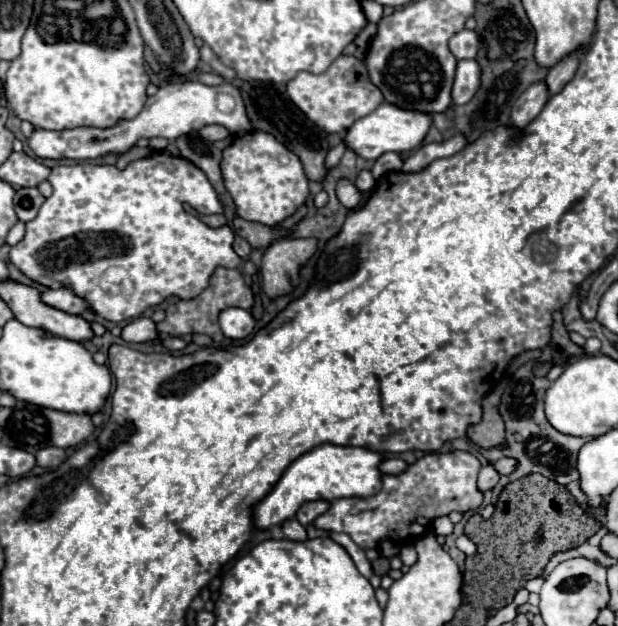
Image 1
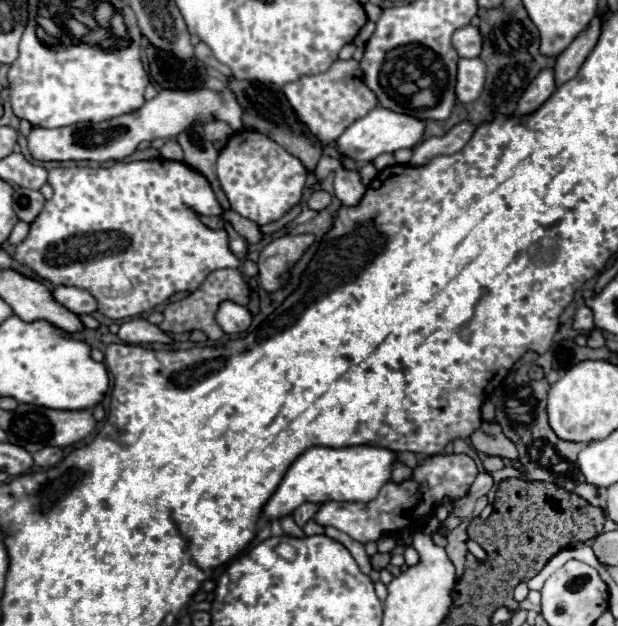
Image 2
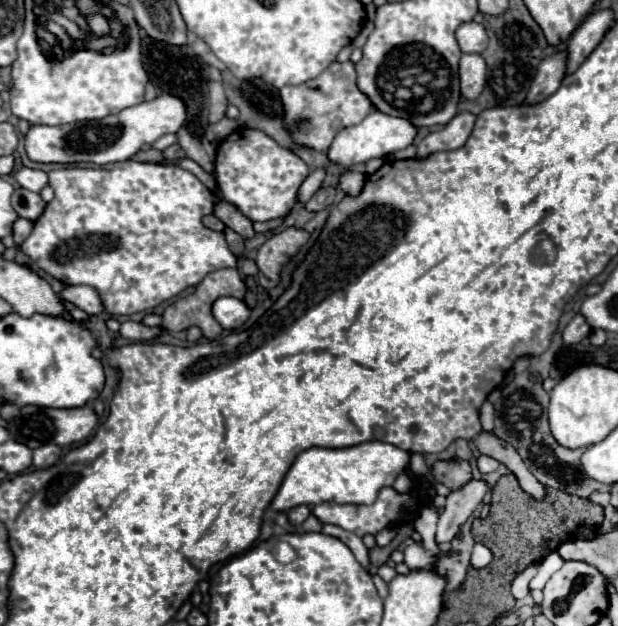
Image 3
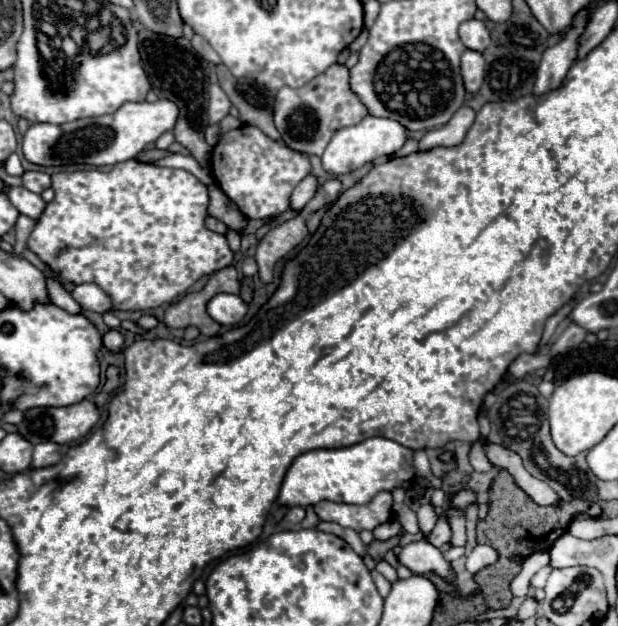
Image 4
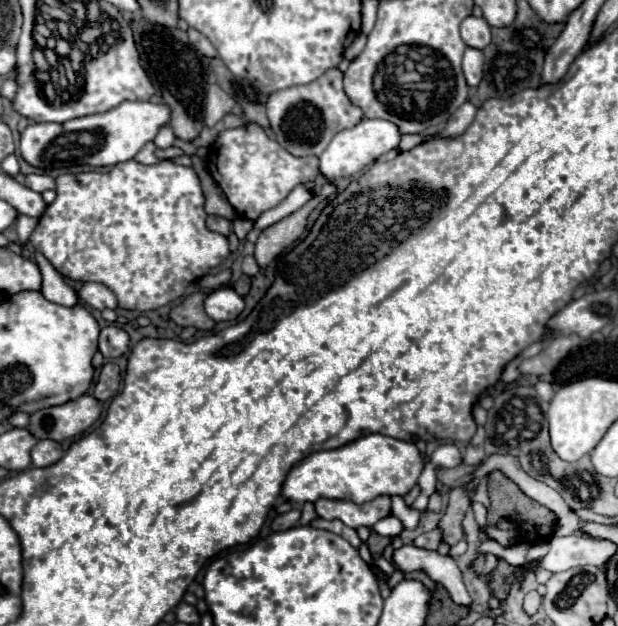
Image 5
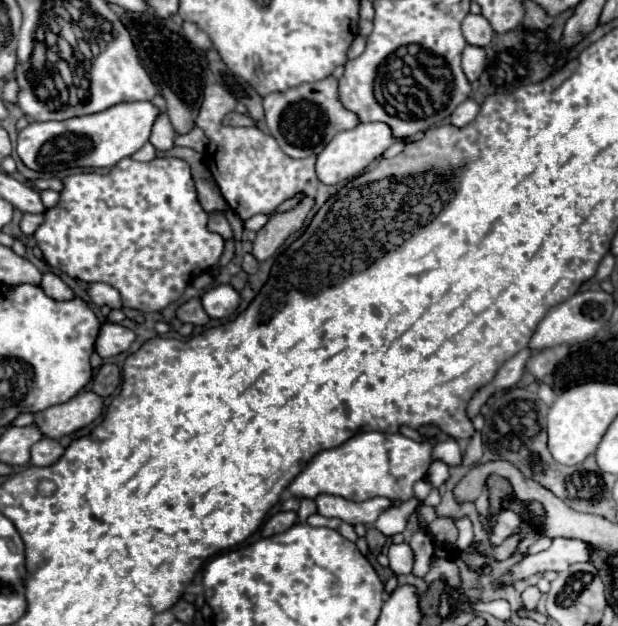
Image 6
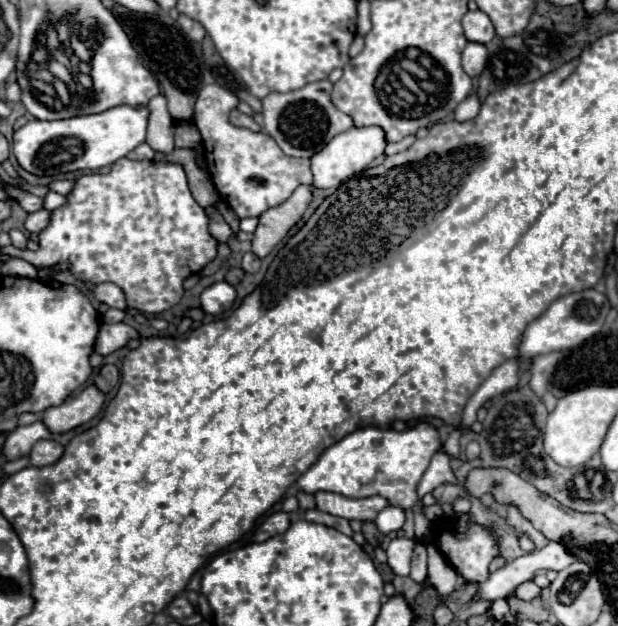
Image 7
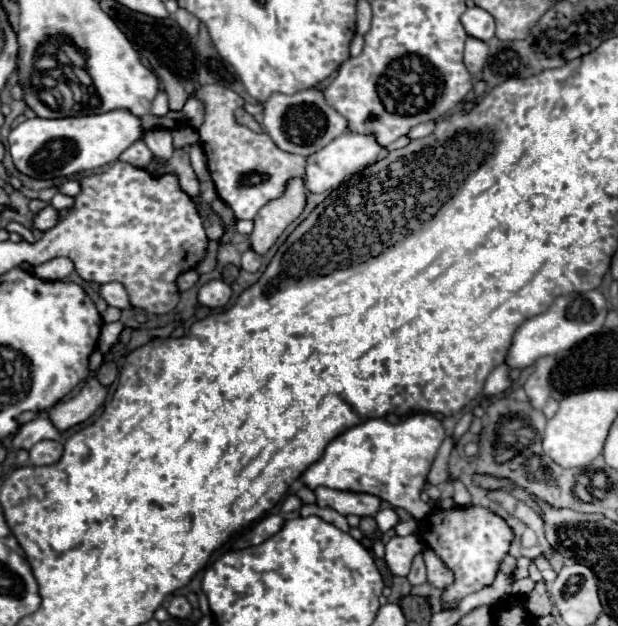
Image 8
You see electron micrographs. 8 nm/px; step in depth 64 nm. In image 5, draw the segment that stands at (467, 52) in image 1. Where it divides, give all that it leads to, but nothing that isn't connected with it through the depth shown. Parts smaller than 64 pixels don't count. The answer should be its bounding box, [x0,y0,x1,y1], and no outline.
[460,16,490,50]

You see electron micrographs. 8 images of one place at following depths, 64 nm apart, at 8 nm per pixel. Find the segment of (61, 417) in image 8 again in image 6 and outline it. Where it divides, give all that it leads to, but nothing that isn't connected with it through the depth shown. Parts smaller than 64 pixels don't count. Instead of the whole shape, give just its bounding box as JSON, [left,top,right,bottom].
[34,392,104,440]

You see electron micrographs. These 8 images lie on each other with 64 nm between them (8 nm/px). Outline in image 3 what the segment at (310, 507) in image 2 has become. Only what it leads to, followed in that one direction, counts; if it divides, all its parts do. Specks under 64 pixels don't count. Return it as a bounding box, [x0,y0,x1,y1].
[288,506,312,526]

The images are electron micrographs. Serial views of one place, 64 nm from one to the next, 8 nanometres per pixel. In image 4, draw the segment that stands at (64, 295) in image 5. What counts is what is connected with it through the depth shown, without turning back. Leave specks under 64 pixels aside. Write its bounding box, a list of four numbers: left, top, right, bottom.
[48,280,82,314]

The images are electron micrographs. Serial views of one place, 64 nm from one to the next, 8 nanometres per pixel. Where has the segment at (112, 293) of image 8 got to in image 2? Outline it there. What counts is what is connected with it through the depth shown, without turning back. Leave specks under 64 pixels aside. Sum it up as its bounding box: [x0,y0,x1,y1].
[52,286,96,314]

